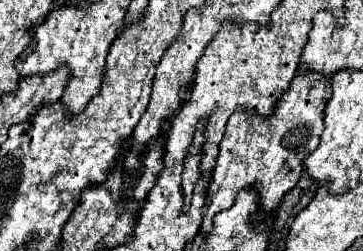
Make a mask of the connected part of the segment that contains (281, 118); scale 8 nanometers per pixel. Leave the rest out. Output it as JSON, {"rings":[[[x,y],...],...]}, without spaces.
{"rings":[[[299,70],[297,78],[279,96],[277,108],[271,116],[249,114],[245,108],[237,108],[227,122],[225,136],[219,144],[217,166],[213,170],[213,180],[207,190],[203,206],[201,232],[211,230],[211,220],[217,212],[231,208],[237,192],[247,186],[255,186],[261,194],[261,212],[257,218],[273,212],[285,192],[289,192],[301,172],[303,160],[317,148],[319,136],[325,130],[323,110],[331,98],[331,82],[321,72]]]}

